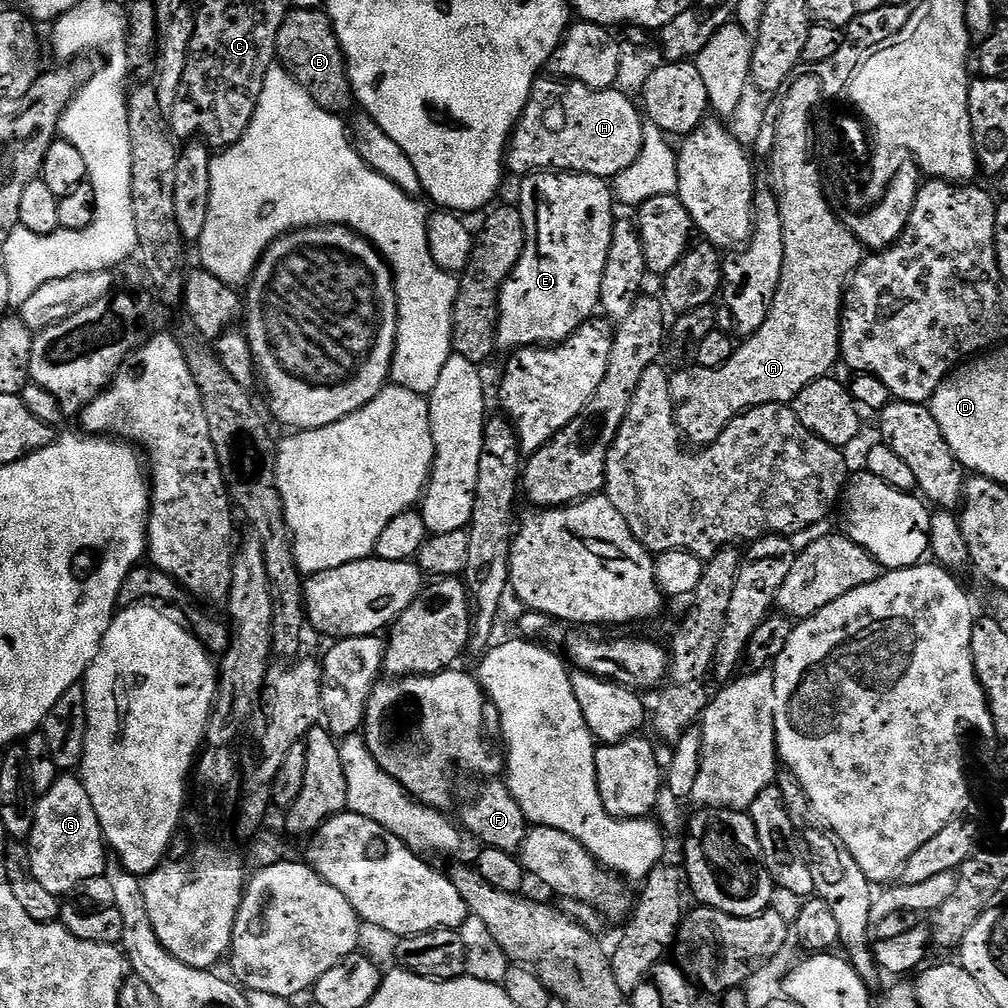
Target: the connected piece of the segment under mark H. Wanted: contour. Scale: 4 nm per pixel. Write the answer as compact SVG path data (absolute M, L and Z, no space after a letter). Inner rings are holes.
M563 78L544 79L537 79L528 105L512 130L506 153L506 168L509 173L517 172L517 177L523 178L534 172L555 170L608 180L622 174L622 170L634 166L638 154L642 154L646 120L633 97L632 101L626 93L619 92L619 87L616 86L591 88Z

